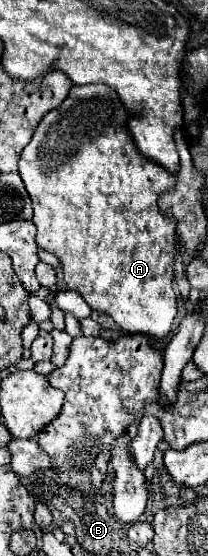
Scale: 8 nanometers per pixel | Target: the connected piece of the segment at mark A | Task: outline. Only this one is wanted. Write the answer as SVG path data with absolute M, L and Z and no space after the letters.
M95 83L95 85L73 85L67 99L61 103L61 107L49 111L31 143L23 149L23 155L19 159L19 175L25 183L25 189L29 191L29 197L33 201L33 223L37 227L37 245L43 247L45 251L53 253L61 265L63 265L63 273L65 273L65 285L67 289L73 289L73 291L79 291L79 295L87 301L87 305L93 309L93 311L99 311L99 313L105 313L109 315L123 331L127 333L141 333L141 335L147 335L147 337L153 337L157 341L165 339L167 333L171 331L173 327L173 319L175 319L175 313L177 313L177 297L175 297L175 291L173 291L173 253L175 253L175 219L167 213L167 211L161 211L159 205L157 205L157 199L163 191L171 191L171 187L175 187L175 175L161 167L159 163L147 159L145 155L139 153L139 149L135 147L133 143L133 137L129 135L129 129L127 129L127 119L129 119L129 113L127 109L123 107L123 101L119 99L117 91L105 83Z

